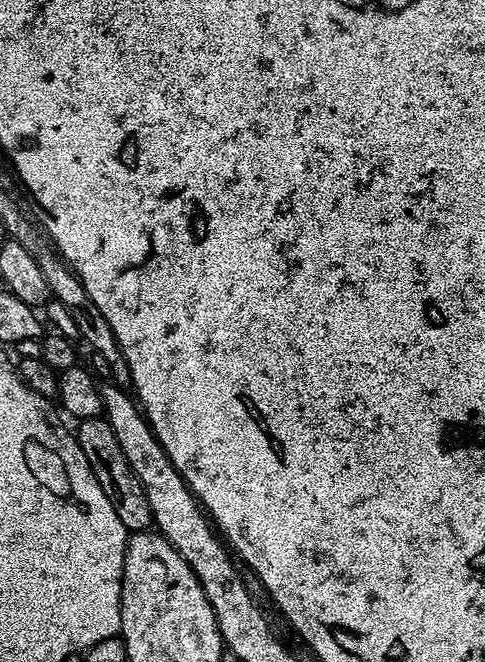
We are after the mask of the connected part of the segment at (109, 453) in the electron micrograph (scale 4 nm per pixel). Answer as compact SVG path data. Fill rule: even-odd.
M103 415L91 416L88 420L79 421L78 427L80 429L75 429L74 435L80 443L82 454L86 454L88 466L94 470L96 475L96 483L102 486L104 495L118 514L120 523L126 525L129 533L151 529L154 523L150 502L147 501L143 484L123 456L118 438L115 437L115 432L108 419L105 419Z

